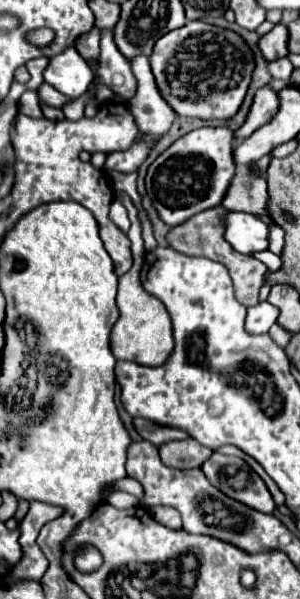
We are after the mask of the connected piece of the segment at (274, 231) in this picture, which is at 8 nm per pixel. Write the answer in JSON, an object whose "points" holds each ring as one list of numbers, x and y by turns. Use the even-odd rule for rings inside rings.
{"points":[[270,223,270,247,268,247,268,249,270,249,272,253,280,255,282,245,284,245,284,231,282,231,278,225]]}

